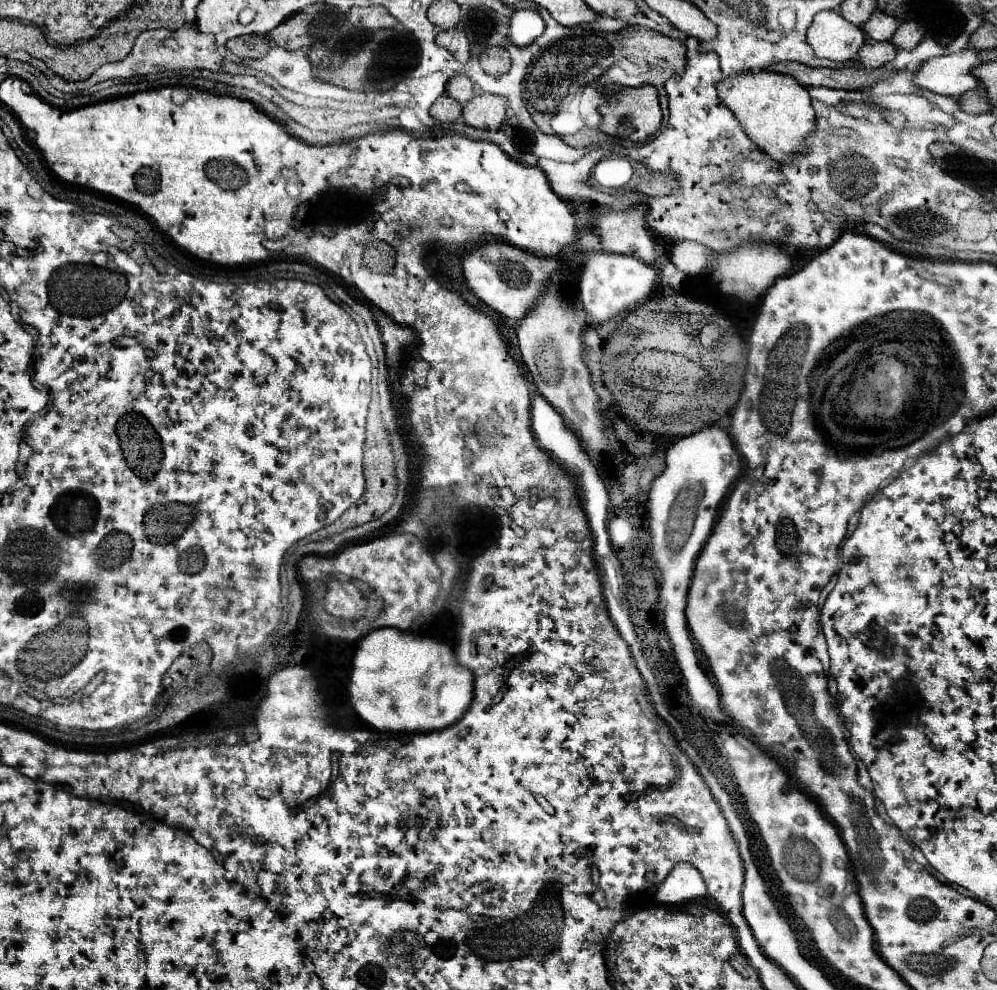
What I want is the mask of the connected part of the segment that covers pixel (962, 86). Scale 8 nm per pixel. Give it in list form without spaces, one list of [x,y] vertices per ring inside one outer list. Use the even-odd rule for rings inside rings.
[[[961,50],[957,54],[947,54],[947,56],[935,56],[935,58],[929,58],[925,60],[919,70],[915,72],[913,76],[913,84],[923,88],[923,90],[929,90],[929,92],[935,92],[935,94],[943,94],[943,96],[961,96],[973,88],[979,86],[979,82],[975,80],[975,76],[971,76],[971,68],[975,64],[981,64],[981,58],[979,58],[979,52],[977,50]]]

